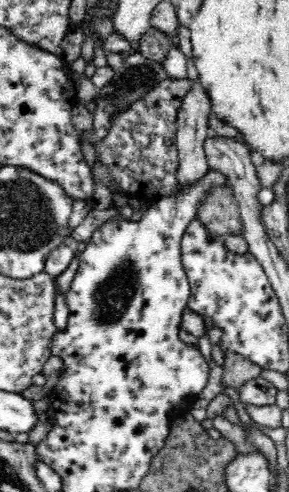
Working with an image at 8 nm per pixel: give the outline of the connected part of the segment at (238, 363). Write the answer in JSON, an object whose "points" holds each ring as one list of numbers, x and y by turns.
{"points":[[226,352,221,377,222,392,226,393,227,388,236,388,248,383,251,379,257,378,263,370,260,366,242,358,234,352]]}

